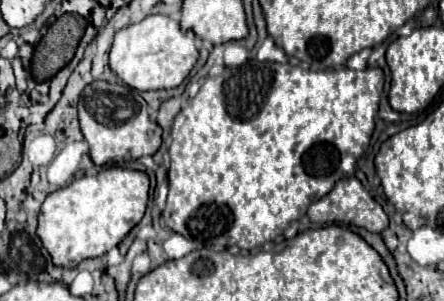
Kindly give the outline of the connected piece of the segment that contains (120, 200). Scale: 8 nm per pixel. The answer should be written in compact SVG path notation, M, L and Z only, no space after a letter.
M111 167L93 177L79 177L51 193L41 207L37 235L49 251L55 267L75 269L83 259L103 257L143 219L147 207L149 177L141 171Z

